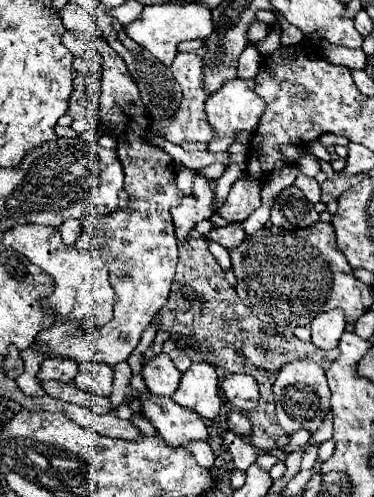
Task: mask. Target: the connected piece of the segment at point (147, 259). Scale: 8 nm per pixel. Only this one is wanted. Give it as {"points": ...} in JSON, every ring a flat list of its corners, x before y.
{"points":[[104,37,98,39,98,53,102,55,99,107,102,135,108,135,118,143,116,153,126,175,124,189,128,193,128,209,114,211,112,215,96,219,96,223,88,221,74,247,100,249,116,255,116,261,112,263,114,271,110,273,118,299,114,305,114,317,104,327,88,333,72,321,54,323,52,327,38,333,36,341,44,355,70,357,80,363,104,361,108,365,116,365,128,359,128,355,138,345,142,331,150,325,152,317,168,299,178,263,178,239,174,233,170,207,182,201,182,193,174,183,176,167,172,157,162,147,150,145,146,141,150,119,146,119,146,107,128,69,120,69,120,65,124,65,122,57,118,57]]}

